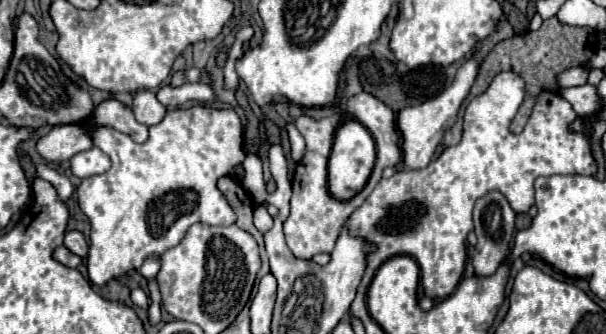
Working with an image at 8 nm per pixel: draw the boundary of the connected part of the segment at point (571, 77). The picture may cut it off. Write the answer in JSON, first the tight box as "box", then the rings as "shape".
{"box":[558,66,588,88],"shape":[[[578,66],[578,68],[570,68],[566,72],[562,72],[558,76],[558,88],[566,88],[566,86],[580,86],[584,84],[588,78],[588,70]]]}

